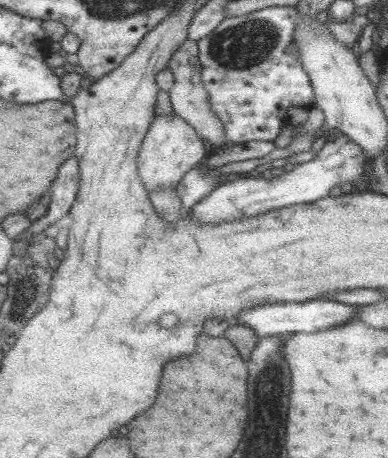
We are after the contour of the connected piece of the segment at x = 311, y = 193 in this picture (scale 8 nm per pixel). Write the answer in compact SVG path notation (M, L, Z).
M335 130L332 131L336 137L330 141L326 141L323 147L318 150L316 156L310 161L303 163L294 163L291 171L283 172L277 177L263 176L261 178L251 177L238 177L232 181L226 181L221 185L218 185L215 189L212 189L208 194L205 194L193 207L183 213L187 213L187 216L191 216L195 222L200 224L220 224L221 222L232 222L234 220L240 220L241 218L250 218L254 216L260 216L269 210L274 208L286 207L292 204L310 203L318 200L319 198L328 196L328 191L332 187L340 187L344 182L356 182L365 175L367 165L369 163L368 157L366 157L362 149L352 142L348 137L338 135Z

